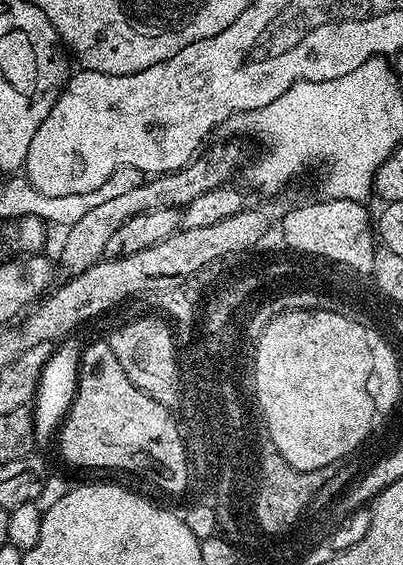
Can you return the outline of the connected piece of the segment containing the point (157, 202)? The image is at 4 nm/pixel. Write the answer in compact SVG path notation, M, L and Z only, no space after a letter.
M236 143L210 147L197 154L196 158L182 169L145 178L137 188L131 188L130 193L105 201L94 209L86 209L81 219L74 221L74 225L63 232L64 244L60 247L60 263L58 259L59 274L61 271L61 276L71 277L86 273L86 269L105 258L106 241L110 241L110 236L130 217L138 217L138 213L150 213L154 209L183 209L190 205L190 201L194 201L194 197L202 197L202 193L210 193L210 189L225 186L231 180L228 178L239 169L244 155Z

